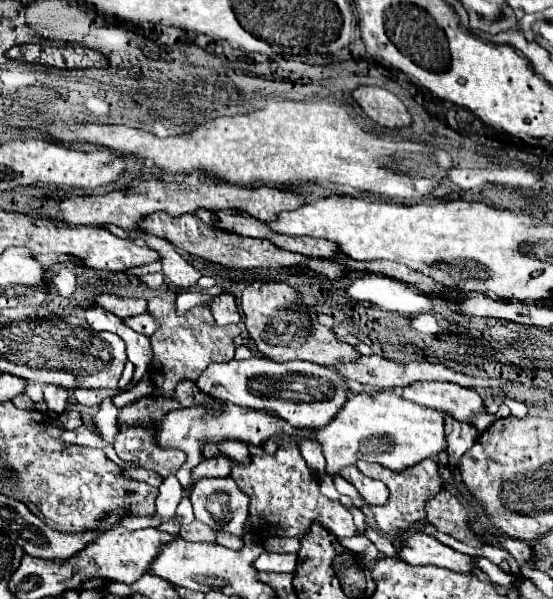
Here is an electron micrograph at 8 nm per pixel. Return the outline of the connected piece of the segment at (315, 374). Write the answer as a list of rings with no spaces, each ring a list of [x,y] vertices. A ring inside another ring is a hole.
[[[249,358],[241,362],[229,360],[221,364],[211,364],[199,376],[197,388],[213,400],[271,410],[299,428],[323,428],[349,398],[347,378],[337,374],[333,368],[305,360],[279,364],[265,358]]]

